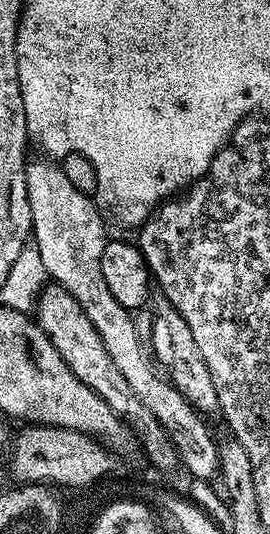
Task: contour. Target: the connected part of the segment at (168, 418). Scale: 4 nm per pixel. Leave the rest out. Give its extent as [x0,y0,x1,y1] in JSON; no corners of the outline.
[26,156,220,479]

